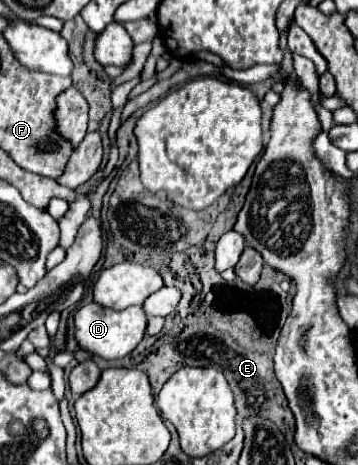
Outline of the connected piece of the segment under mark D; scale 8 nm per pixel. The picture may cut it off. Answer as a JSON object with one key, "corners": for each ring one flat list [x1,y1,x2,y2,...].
{"corners":[[89,303,89,305,83,305,75,313,75,339,85,351,99,355,103,359,121,359,127,353,131,353,141,343,145,329,147,329,147,317,145,317,143,307,113,311,97,303]]}

